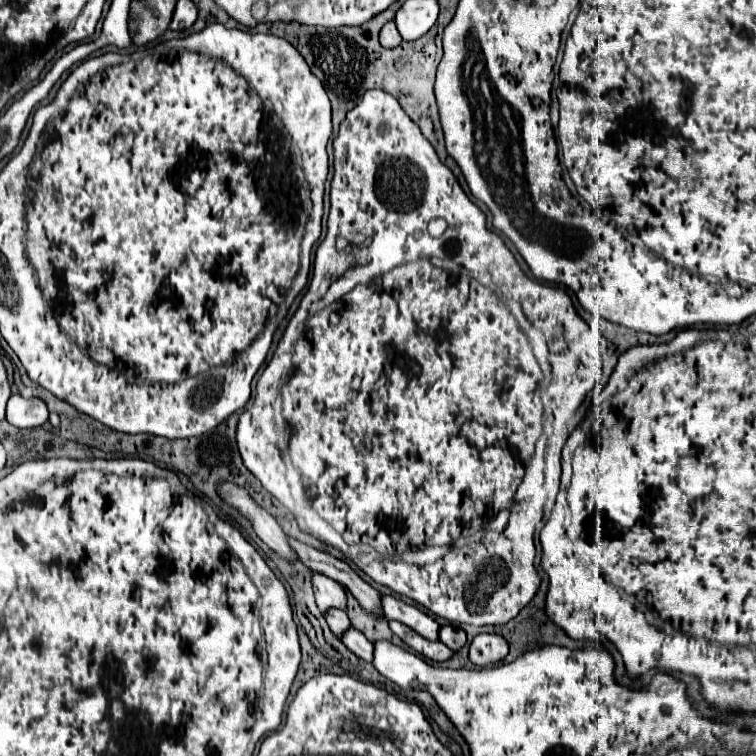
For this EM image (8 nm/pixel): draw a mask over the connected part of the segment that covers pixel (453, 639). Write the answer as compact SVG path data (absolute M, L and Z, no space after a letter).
M447 624L447 626L441 626L441 628L439 628L439 640L441 640L443 644L447 644L453 652L457 652L459 648L465 646L467 636L465 636L465 630Z

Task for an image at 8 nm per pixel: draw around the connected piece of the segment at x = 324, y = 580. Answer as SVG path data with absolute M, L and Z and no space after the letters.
M313 574L311 584L313 584L313 592L315 592L315 602L321 612L327 608L345 608L345 604L347 604L345 588L339 582L335 582L323 574Z

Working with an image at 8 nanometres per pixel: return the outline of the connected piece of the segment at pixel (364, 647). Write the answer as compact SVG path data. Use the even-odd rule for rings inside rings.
M353 626L343 632L341 642L343 642L353 654L357 654L361 660L371 662L371 658L373 658L373 644L371 644L359 630L355 630Z

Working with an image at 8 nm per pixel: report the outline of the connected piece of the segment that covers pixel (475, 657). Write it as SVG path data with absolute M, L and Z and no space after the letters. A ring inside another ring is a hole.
M479 634L469 646L469 660L475 666L491 666L501 662L509 652L505 638L497 634Z

